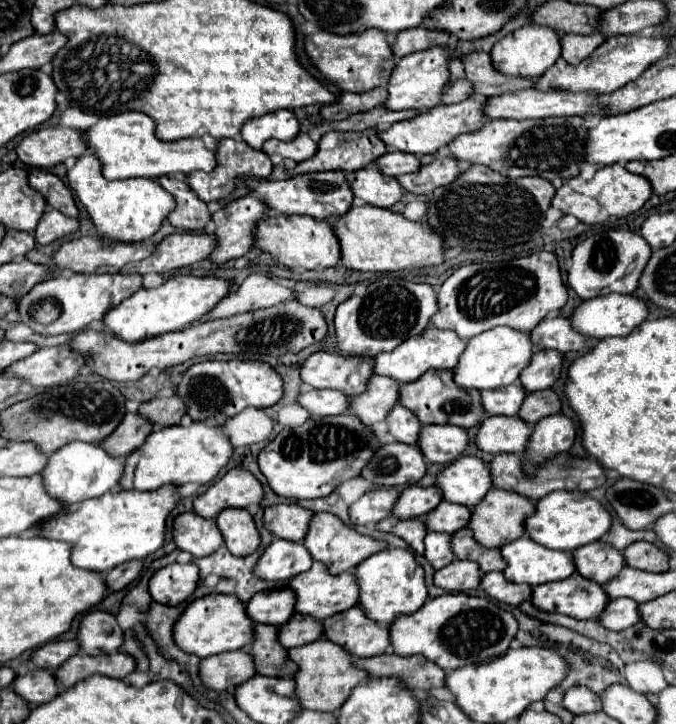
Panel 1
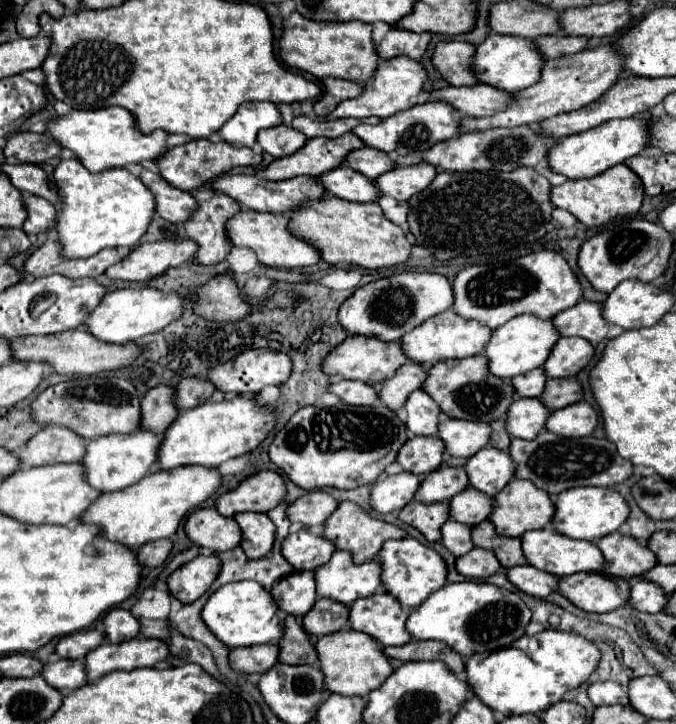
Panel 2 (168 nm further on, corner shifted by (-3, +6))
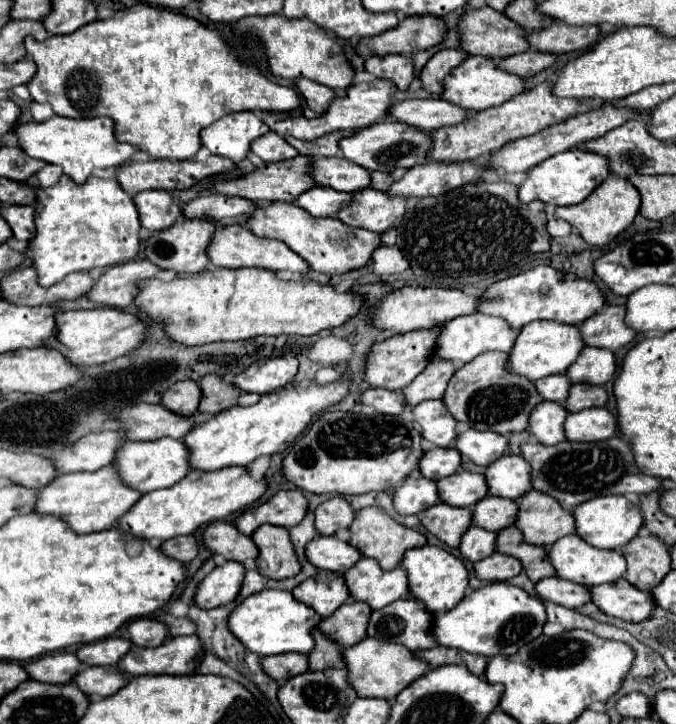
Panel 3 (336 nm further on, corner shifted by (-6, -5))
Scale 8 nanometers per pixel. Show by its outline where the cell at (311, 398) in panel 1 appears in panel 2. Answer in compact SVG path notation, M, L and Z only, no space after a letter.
M336 381L328 387L328 393L340 397L348 405L374 405L378 403L376 389L362 381Z

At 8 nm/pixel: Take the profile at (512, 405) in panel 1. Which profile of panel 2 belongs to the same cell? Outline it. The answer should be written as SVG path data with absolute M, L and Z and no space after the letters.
M532 369L520 377L514 377L510 383L518 397L538 397L544 391L546 375L542 369Z

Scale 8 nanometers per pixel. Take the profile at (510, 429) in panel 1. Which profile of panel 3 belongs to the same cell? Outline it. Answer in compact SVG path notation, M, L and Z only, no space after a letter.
M541 402L531 412L529 432L541 444L559 444L565 440L563 422L567 418L567 408L557 402Z

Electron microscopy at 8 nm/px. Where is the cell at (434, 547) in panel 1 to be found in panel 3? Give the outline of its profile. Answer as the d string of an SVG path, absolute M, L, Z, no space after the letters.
M473 524L469 532L463 534L459 550L467 560L479 562L495 552L495 538L497 538L497 532L491 532Z

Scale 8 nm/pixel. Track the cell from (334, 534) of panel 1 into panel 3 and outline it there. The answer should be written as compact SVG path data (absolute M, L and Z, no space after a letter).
M371 506L371 508L365 508L361 512L357 512L355 516L357 520L351 524L351 544L355 548L359 548L359 552L367 558L375 558L379 560L379 566L391 570L391 568L397 568L403 560L403 554L405 550L411 550L411 548L417 548L417 546L425 546L427 544L427 538L419 532L419 530L413 530L413 528L407 528L399 522L395 522L383 508L379 506Z

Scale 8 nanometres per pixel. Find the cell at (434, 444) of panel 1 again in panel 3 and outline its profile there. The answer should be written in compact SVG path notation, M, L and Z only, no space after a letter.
M467 430L457 436L457 450L463 454L463 458L479 464L489 466L499 456L503 456L509 448L509 438L497 432L479 432L479 430Z

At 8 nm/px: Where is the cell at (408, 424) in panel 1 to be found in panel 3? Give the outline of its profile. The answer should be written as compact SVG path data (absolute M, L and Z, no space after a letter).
M425 400L423 404L417 404L413 408L413 416L415 422L419 424L423 438L433 442L435 446L447 448L457 438L455 432L457 420L449 414L441 400Z

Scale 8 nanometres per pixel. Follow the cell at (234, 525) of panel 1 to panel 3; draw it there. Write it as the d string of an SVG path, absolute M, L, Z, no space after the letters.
M265 524L253 534L253 540L259 548L259 556L255 560L257 570L263 576L285 580L301 572L301 564L297 560L287 528Z

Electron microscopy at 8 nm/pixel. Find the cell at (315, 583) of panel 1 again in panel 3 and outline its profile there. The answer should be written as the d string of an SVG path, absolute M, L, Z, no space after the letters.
M361 558L343 576L351 590L351 598L371 604L373 610L385 608L387 604L409 596L407 570L403 570L401 566L383 570L377 560Z

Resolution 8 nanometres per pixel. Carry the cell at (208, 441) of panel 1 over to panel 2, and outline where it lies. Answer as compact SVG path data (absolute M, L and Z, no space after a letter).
M234 397L232 401L220 403L202 403L194 409L182 411L164 433L156 461L158 469L170 471L182 465L202 465L214 469L228 459L246 455L256 449L274 427L274 421L276 417L272 409L258 407L256 401L246 397Z

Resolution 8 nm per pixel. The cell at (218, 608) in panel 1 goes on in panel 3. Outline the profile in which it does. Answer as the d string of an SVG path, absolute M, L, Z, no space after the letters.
M263 590L245 598L235 612L229 616L229 630L255 654L273 656L283 652L311 652L315 640L311 632L319 626L323 618L303 602L295 600L291 592L285 590Z

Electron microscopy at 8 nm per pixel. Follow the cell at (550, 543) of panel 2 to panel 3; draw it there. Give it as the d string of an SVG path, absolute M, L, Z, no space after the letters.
M571 534L567 538L557 540L549 550L549 558L551 558L551 564L555 566L559 578L575 580L577 584L587 584L587 586L599 586L599 584L615 582L615 580L623 578L627 572L627 562L625 562L621 552L595 548L595 546L587 544L585 540L581 540L577 534Z

